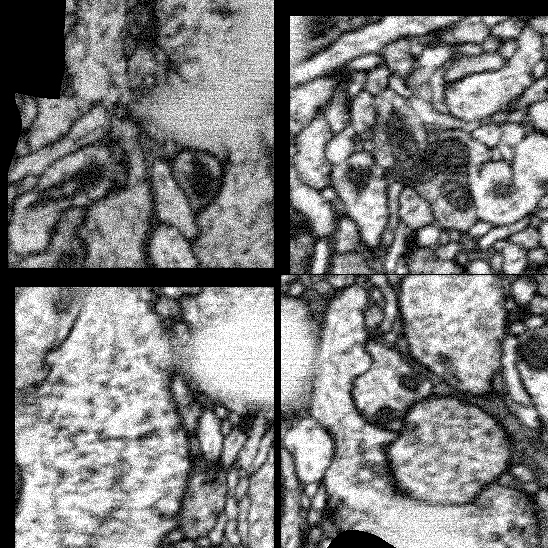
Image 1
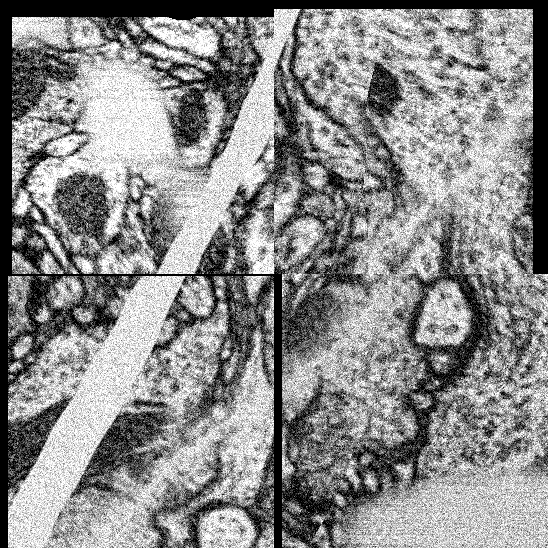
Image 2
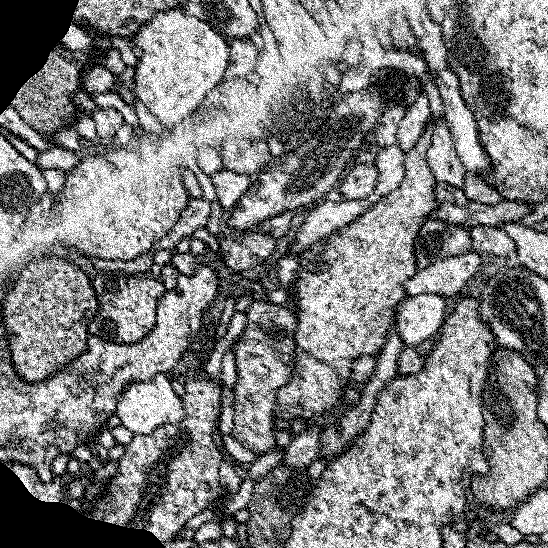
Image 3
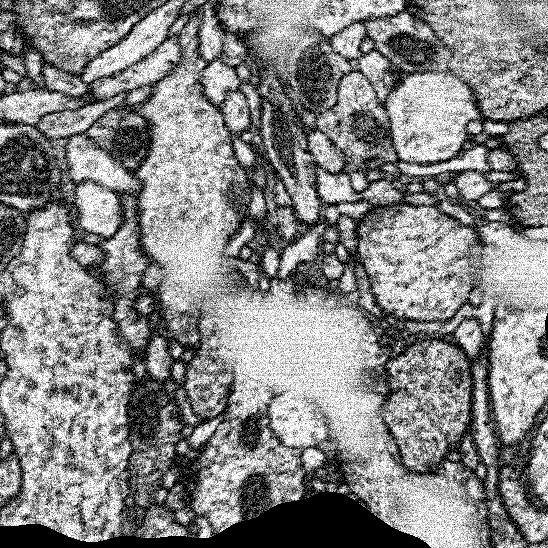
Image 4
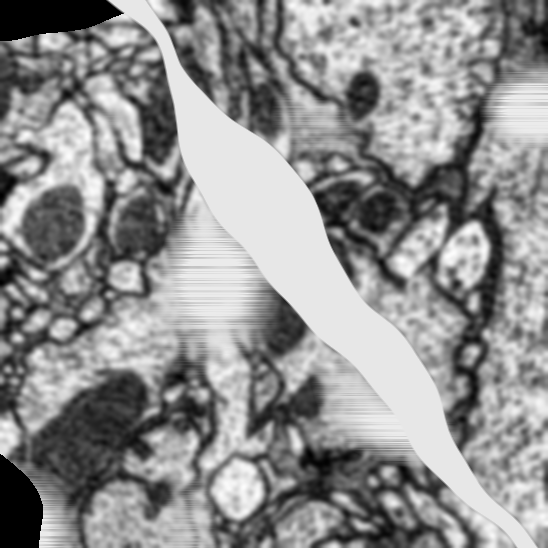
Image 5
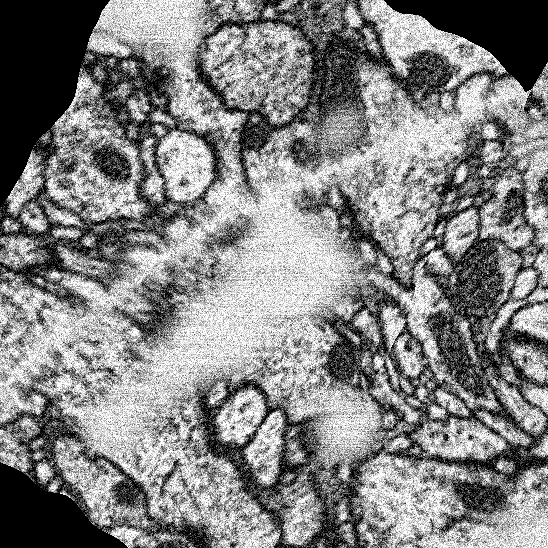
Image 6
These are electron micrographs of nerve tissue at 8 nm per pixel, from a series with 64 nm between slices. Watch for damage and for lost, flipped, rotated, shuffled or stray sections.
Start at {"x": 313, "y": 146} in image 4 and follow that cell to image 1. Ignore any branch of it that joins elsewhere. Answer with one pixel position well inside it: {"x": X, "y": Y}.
{"x": 415, "y": 213}

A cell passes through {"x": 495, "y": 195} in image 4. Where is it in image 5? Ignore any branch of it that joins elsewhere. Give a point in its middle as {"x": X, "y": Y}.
{"x": 17, "y": 338}

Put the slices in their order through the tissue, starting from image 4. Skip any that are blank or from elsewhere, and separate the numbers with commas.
4, 3, 1, 6, 2, 5

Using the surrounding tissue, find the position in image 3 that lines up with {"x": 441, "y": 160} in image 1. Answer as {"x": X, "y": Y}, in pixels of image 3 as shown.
{"x": 298, "y": 115}

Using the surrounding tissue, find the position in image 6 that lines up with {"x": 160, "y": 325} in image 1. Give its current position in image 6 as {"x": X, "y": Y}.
{"x": 197, "y": 398}

